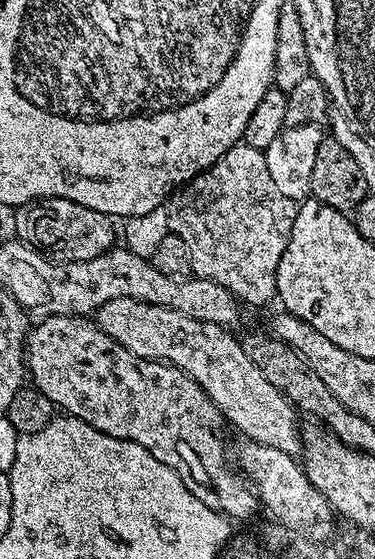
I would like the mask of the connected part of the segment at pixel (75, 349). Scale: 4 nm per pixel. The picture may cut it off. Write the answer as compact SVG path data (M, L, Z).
M67 314L42 318L27 342L27 370L31 378L33 374L32 385L57 408L64 402L89 402L89 394L93 394L93 402L101 394L109 394L109 358L101 354L109 342L105 342L105 333L96 321Z

